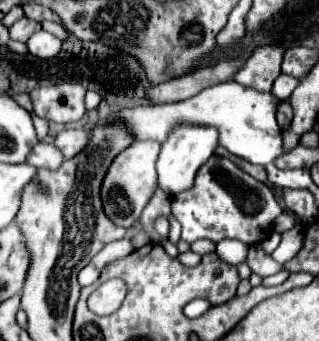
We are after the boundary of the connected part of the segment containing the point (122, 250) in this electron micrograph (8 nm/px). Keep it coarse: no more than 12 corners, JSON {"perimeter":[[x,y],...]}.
{"perimeter":[[129,239],[107,243],[93,263],[103,269],[107,263],[133,251]]}

